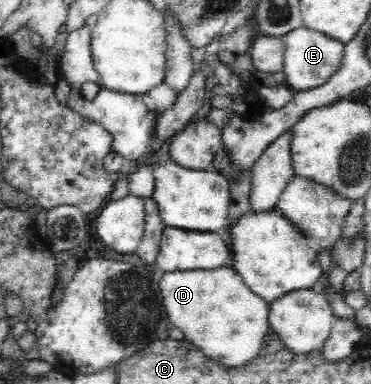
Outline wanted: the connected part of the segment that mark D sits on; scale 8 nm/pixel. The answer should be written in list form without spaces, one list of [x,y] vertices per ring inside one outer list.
[[[230,265],[216,269],[163,272],[157,277],[170,326],[178,327],[184,334],[183,339],[191,341],[210,359],[230,368],[244,365],[258,355],[268,333],[268,302],[256,295]]]

